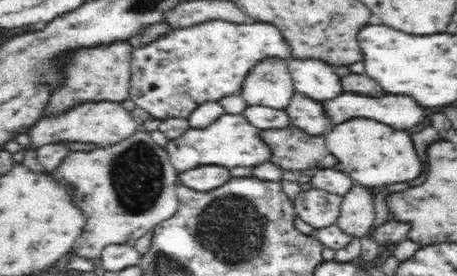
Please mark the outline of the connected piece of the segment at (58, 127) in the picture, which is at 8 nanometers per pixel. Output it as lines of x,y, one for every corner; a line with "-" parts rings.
98,102
85,103
74,108
59,117
40,118
33,126
30,126
26,133
29,134
29,150
37,150
40,146
60,142
85,142
85,144
95,144
95,146
110,147
119,141
129,138
141,127
137,120
120,103

